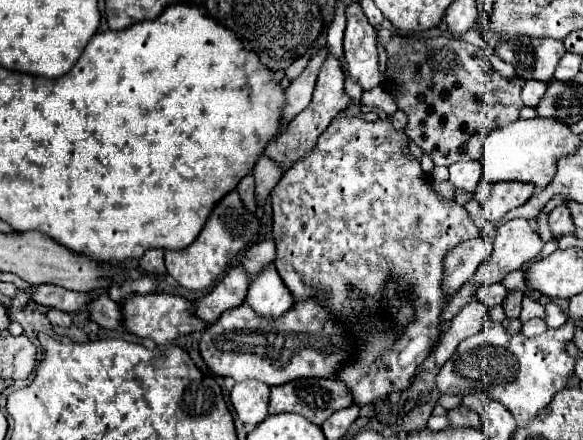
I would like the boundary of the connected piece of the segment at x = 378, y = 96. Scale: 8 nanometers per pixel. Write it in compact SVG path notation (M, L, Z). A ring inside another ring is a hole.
M376 86L376 88L368 90L368 92L364 92L364 96L368 98L368 104L380 108L386 116L392 116L392 114L396 112L396 104L394 104L394 100L390 98L390 94L386 92L386 88Z

